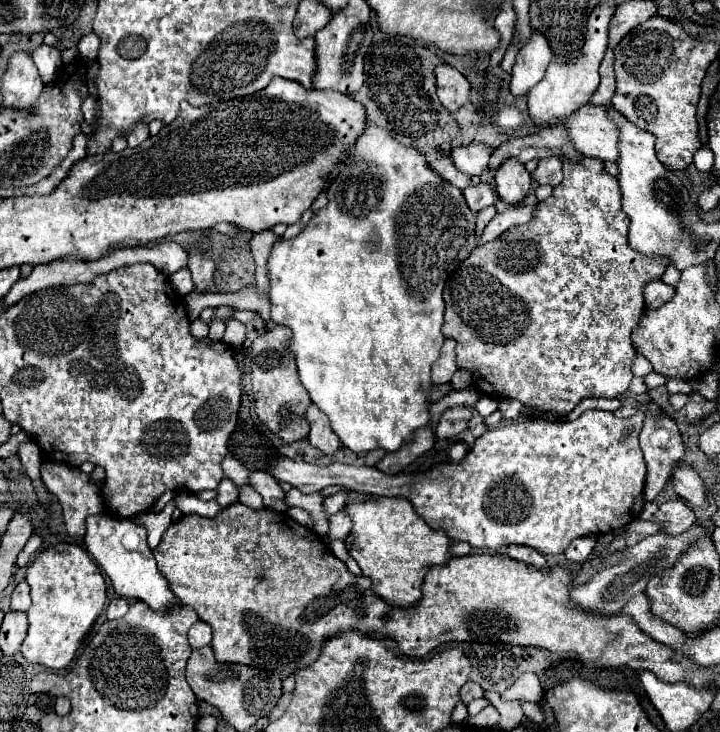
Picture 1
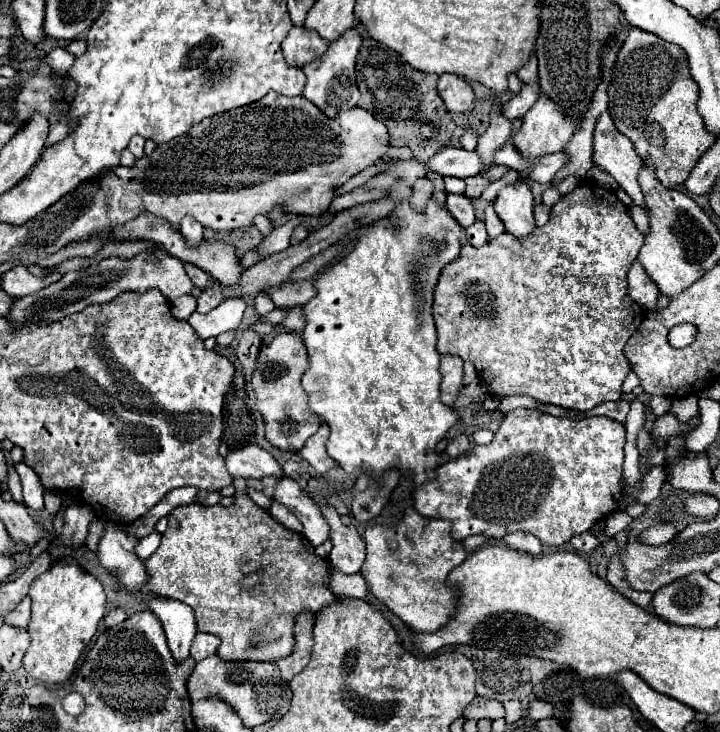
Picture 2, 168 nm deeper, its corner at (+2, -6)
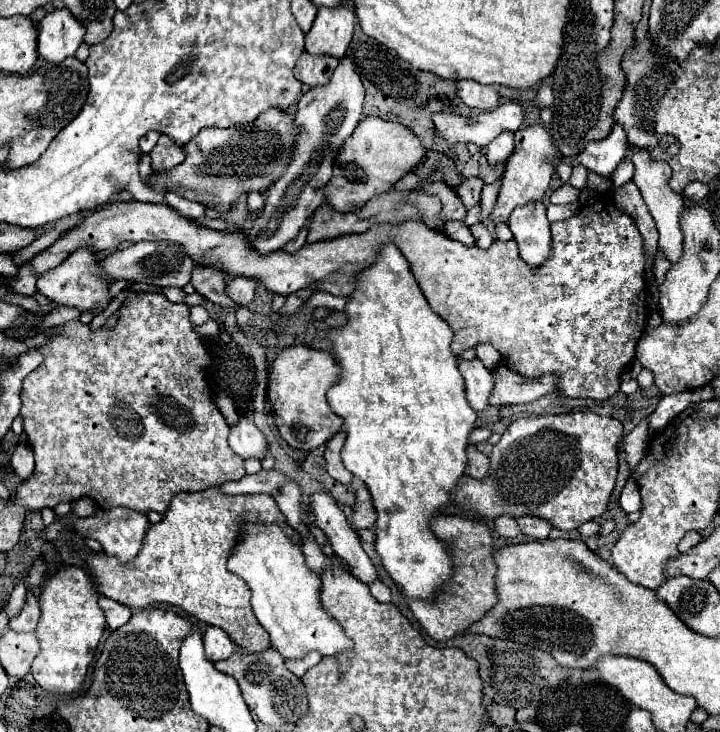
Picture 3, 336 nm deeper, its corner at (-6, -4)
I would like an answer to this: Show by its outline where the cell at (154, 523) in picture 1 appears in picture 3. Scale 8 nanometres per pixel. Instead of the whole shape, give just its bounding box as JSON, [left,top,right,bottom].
[32,565,106,693]

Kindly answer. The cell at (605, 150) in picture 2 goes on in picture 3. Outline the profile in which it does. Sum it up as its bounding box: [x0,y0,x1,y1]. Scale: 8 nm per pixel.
[626,149,684,265]

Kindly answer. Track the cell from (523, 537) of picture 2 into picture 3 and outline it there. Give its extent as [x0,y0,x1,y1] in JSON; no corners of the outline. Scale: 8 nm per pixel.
[518,517,552,539]

